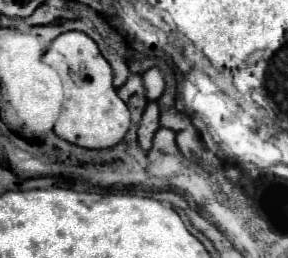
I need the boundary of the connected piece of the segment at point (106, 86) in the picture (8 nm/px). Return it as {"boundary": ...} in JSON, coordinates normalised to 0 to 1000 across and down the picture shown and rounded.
{"boundary":[[[278,120],[229,124],[181,159],[146,233],[201,271],[222,326],[222,411],[188,481],[194,527],[319,581],[403,566],[451,496],[451,434],[389,333],[389,264],[347,209],[333,163]]]}

